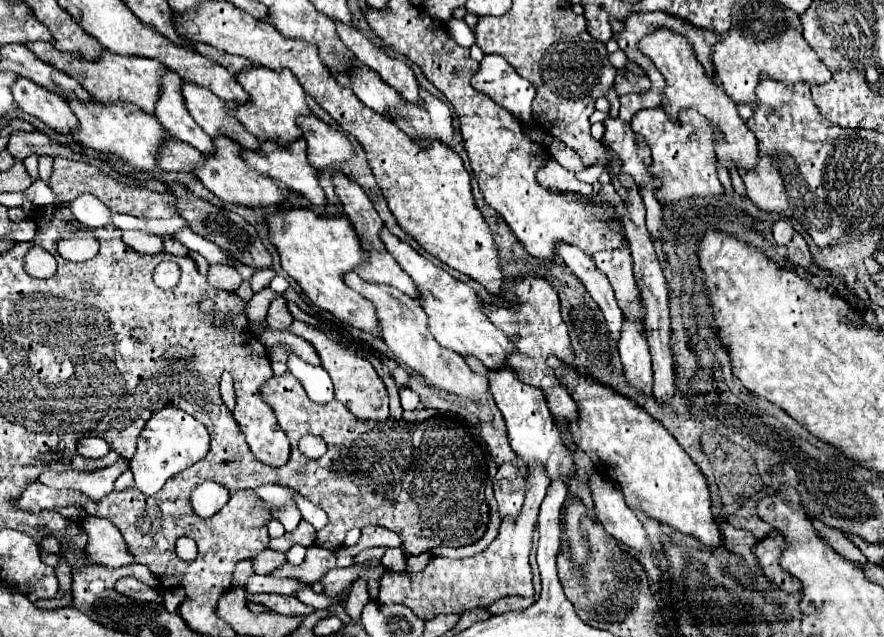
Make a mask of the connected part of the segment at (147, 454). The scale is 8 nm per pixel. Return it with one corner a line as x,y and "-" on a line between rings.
175,407
159,409
151,415
137,439
137,451
129,461
129,469
135,475
135,489
145,495
155,495
169,477
195,465
209,453
209,433
195,421
195,417

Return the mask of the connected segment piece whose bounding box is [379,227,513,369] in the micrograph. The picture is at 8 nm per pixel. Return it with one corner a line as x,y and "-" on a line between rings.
387,227
381,229
379,237
381,237
385,249
393,255
393,259
401,265
401,269
417,285
417,289
419,289
417,301
429,319
427,325
429,325
431,335
443,347
447,347
459,355
473,355
489,369
499,369
503,365
507,365
507,355
513,351
511,341
481,311
481,299
475,295
475,291
467,283
453,279
447,271
439,269
427,257
419,255
411,245
397,239

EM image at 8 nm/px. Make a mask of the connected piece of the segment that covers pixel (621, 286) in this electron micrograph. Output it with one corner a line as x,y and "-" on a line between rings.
623,245
621,249
599,251
593,255
593,261
601,271
607,273
623,313
643,323
643,301
641,301
641,293
637,289
635,277
631,273
633,265
631,265
631,253
627,245

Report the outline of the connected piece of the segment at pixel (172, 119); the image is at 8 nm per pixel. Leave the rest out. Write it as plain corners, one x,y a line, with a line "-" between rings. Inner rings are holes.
167,71
161,77
161,93
155,105
155,117
161,125
165,125
165,129
201,153
211,153
215,149
211,137
187,113
185,103
181,101
181,77
177,77
173,71

